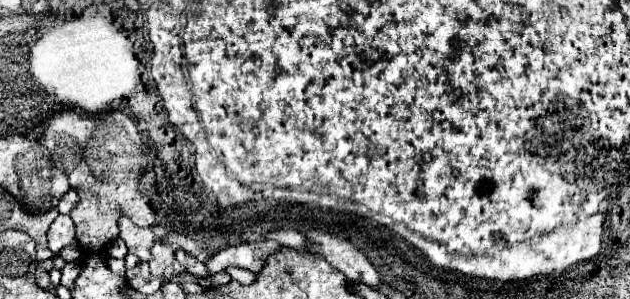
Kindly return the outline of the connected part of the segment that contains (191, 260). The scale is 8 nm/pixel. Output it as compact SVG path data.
M177 251L177 253L175 253L175 259L185 267L185 271L189 271L189 273L193 273L193 275L197 275L197 277L207 277L207 275L209 275L205 263L197 261L195 257L191 257L191 255L185 253L185 251Z

